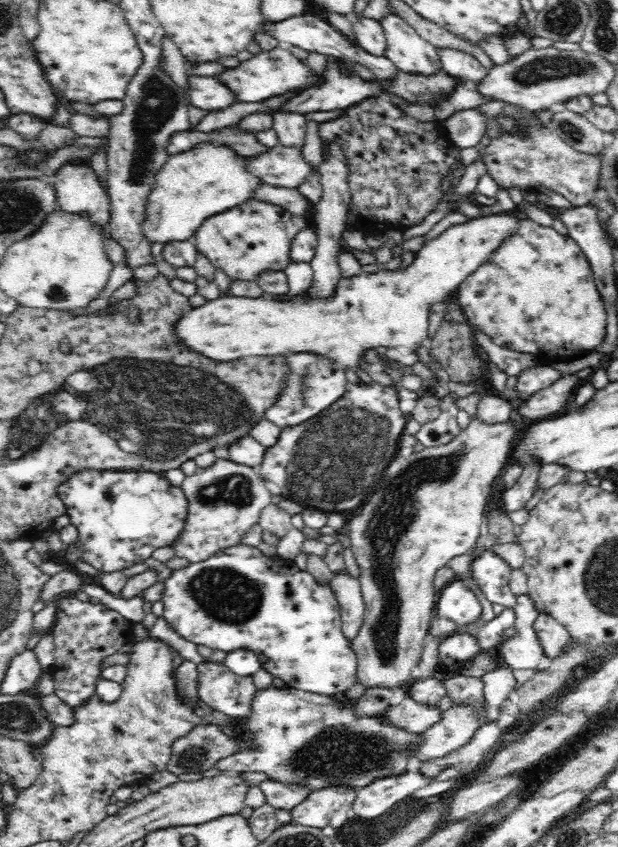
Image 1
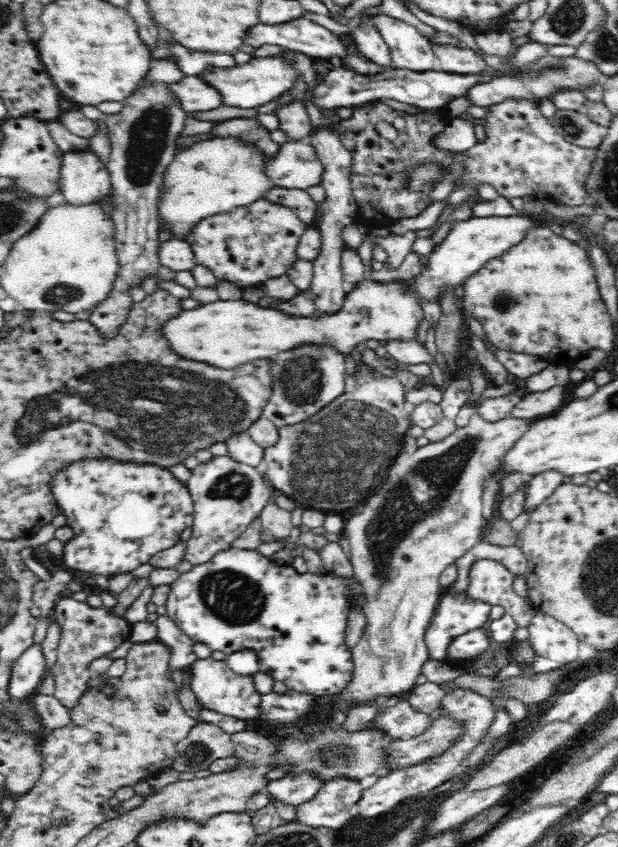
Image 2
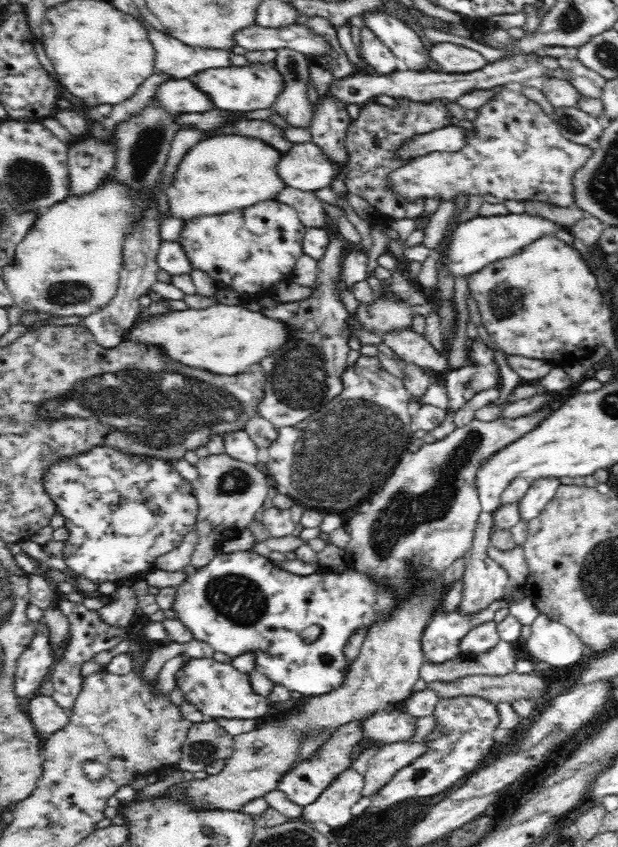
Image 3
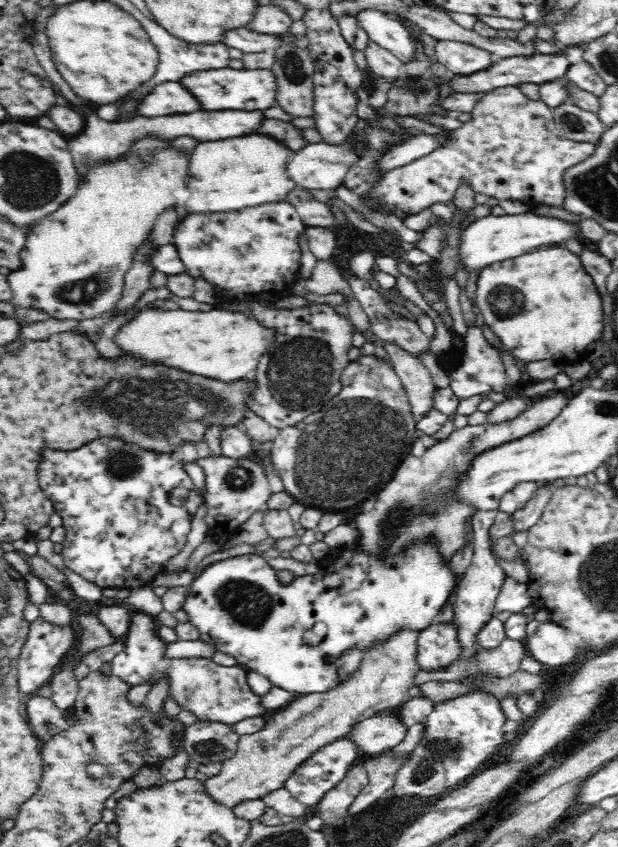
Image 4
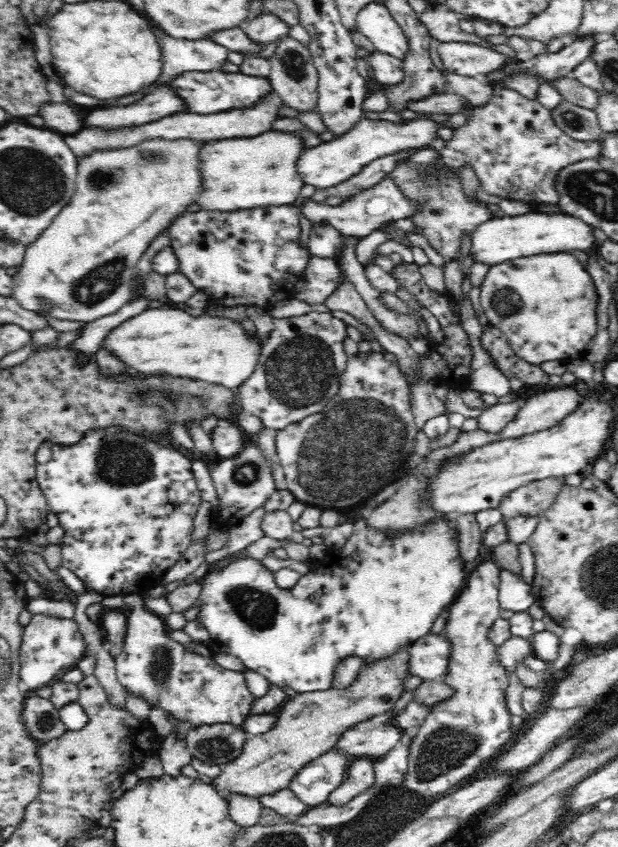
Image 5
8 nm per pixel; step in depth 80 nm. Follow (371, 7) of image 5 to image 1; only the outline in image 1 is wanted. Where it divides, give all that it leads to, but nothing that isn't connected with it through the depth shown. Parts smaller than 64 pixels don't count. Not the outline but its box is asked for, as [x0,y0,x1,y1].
[380,14,443,76]

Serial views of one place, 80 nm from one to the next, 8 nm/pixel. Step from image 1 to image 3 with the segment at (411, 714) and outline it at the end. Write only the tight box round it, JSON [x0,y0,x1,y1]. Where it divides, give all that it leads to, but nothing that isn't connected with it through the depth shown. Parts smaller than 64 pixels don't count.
[364,708,419,745]

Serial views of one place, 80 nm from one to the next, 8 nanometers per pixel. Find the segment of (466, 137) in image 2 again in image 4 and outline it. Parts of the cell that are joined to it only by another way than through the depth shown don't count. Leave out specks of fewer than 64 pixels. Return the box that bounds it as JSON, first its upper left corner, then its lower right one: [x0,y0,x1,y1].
[378,129,452,172]

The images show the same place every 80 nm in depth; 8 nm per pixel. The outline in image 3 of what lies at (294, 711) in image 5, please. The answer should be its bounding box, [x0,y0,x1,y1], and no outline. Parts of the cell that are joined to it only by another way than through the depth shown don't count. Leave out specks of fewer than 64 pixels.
[163,406,552,812]

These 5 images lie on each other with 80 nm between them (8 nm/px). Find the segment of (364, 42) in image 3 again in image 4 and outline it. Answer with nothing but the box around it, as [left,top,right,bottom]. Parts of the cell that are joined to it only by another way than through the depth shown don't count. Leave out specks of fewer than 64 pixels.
[364,41,406,81]

